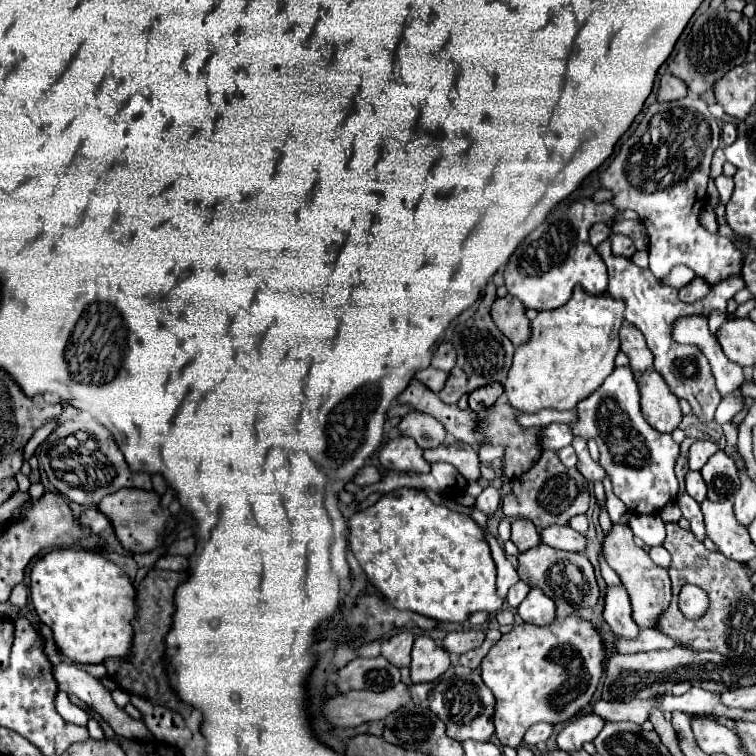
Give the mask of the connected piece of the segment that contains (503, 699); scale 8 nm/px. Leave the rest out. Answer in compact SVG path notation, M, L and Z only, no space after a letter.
M581 616L555 618L549 626L533 626L533 624L517 624L509 634L503 634L501 640L491 648L491 652L481 662L483 682L491 688L497 704L495 704L495 734L501 744L517 748L523 740L523 734L529 726L537 722L559 724L571 720L577 712L581 712L593 698L599 678L603 676L605 662L605 640L601 630Z

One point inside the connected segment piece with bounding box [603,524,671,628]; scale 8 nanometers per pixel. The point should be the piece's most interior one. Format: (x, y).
(649, 586)

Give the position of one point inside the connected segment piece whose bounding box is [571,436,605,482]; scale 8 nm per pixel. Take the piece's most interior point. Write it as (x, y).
(591, 470)

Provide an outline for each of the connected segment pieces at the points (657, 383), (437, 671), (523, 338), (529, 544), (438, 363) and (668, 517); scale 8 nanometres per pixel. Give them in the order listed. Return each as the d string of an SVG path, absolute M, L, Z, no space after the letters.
M653 368L635 372L635 380L641 390L643 418L659 432L673 432L683 416L675 394L667 390L667 384L659 378L659 374L655 374Z
M419 636L411 652L411 680L435 682L449 668L449 654L429 636Z
M509 294L505 298L497 298L491 308L491 316L495 324L513 342L513 346L521 346L529 340L531 322L525 310L527 310L525 304Z
M519 518L511 524L511 540L519 548L519 552L527 552L529 548L535 548L541 544L541 534L537 532L531 520Z
M441 344L439 348L437 348L437 352L433 354L433 360L431 360L431 366L433 368L437 368L437 370L443 370L443 372L449 372L453 366L455 366L455 358L457 358L457 354L455 354L455 348L453 348L453 344Z
M671 502L671 504L667 504L667 506L659 512L659 516L661 516L665 522L677 522L677 520L681 518L681 510L679 510L679 506L677 506L675 502Z

